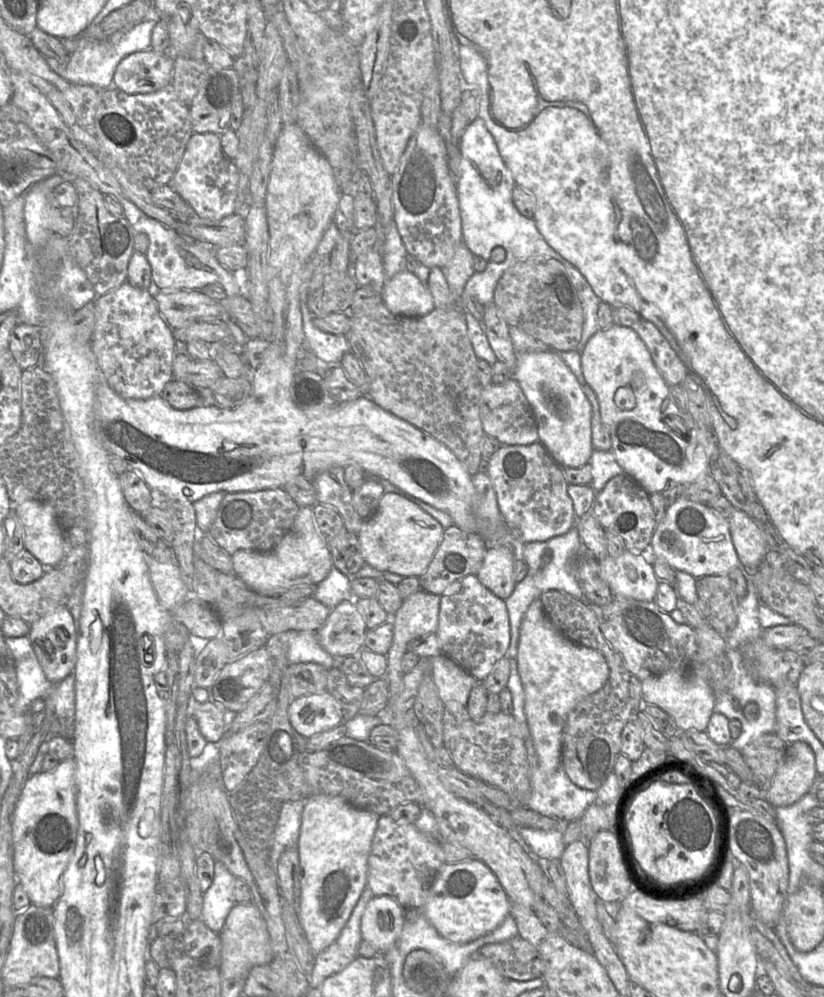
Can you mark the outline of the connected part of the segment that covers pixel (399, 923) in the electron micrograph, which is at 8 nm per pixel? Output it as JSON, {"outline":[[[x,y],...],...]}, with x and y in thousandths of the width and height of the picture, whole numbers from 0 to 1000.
{"outline":[[[471,898],[454,899],[445,906],[438,921],[439,943],[453,949],[459,956],[468,956],[482,946],[490,927],[489,910]]]}

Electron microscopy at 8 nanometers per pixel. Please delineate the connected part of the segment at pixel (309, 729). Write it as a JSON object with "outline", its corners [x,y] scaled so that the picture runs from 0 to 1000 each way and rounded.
{"outline":[[[398,693],[354,701],[350,717],[357,733],[373,741],[417,725],[409,703]]]}

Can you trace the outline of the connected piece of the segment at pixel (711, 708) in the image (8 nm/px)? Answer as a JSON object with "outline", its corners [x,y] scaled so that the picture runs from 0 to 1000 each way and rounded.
{"outline":[[[814,671],[778,683],[782,706],[800,709],[813,717],[824,733],[837,731],[857,733],[862,719],[868,714],[869,699],[852,680],[840,680],[828,671]]]}

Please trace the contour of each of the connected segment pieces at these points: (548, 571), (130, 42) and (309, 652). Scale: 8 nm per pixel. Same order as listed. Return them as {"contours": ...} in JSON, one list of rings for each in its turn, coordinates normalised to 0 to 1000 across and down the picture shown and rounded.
{"contours":[[[[699,525],[688,535],[660,544],[642,544],[625,548],[627,562],[635,562],[641,569],[638,579],[629,584],[621,596],[613,602],[618,626],[619,646],[614,655],[617,661],[626,661],[631,628],[641,609],[657,597],[667,592],[684,593],[699,601],[709,601],[709,595],[700,580],[691,573],[691,561],[705,549],[705,540]]],[[[175,19],[157,31],[141,32],[130,40],[115,40],[97,35],[91,41],[75,40],[46,27],[34,35],[42,48],[57,59],[59,67],[81,81],[95,85],[112,85],[125,89],[137,86],[140,70],[153,56],[183,50],[183,36],[192,22]]],[[[360,633],[351,644],[351,665],[386,665],[398,671],[409,668],[409,660],[397,655],[387,646],[382,633]]]]}

